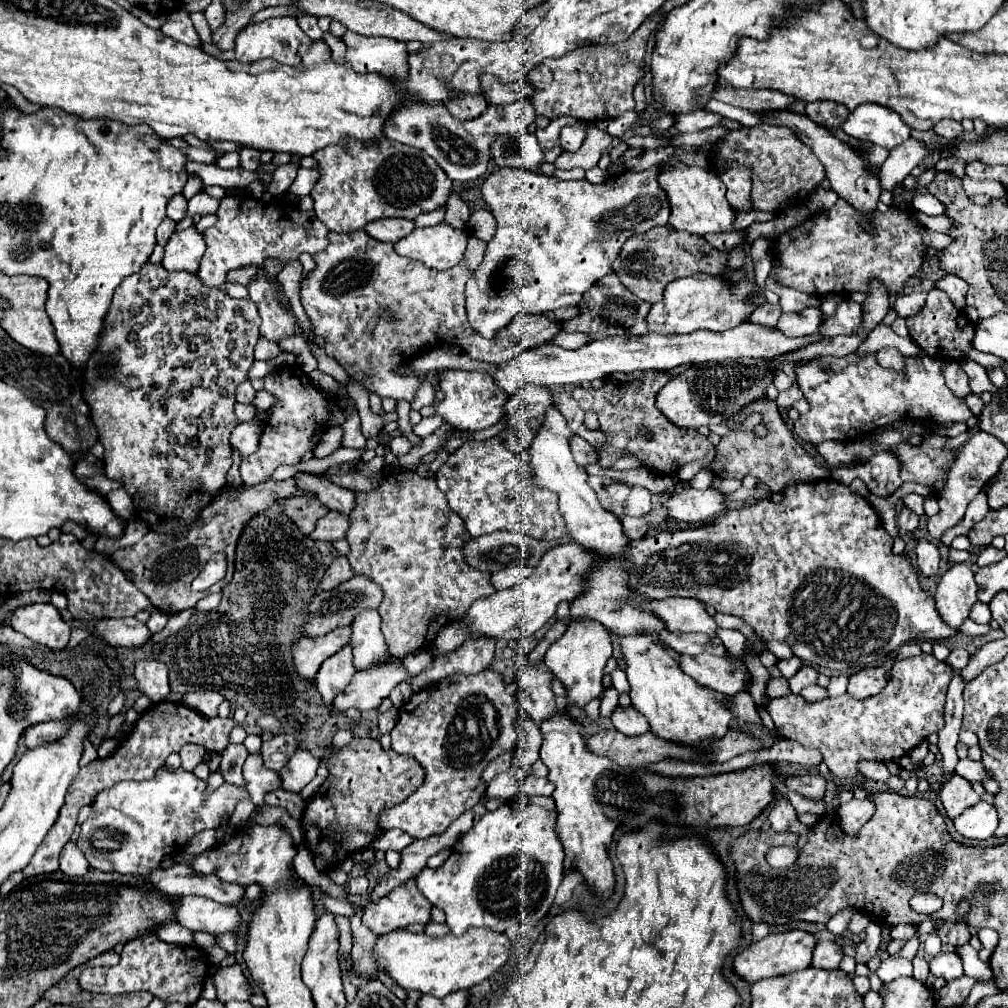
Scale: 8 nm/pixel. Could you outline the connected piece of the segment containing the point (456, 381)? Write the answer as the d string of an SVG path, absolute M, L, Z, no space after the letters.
M459 369L445 371L445 375L439 383L439 389L443 391L443 401L437 403L435 409L455 429L481 431L481 429L487 429L487 427L499 423L505 417L503 407L505 407L509 395L505 395L503 391L497 391L497 385L493 383L493 379L489 379L489 375L485 375L481 371L459 371Z

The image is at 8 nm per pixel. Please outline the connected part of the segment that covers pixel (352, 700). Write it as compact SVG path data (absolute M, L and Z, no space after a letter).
M377 663L365 671L357 671L347 689L337 695L335 709L339 713L347 711L349 707L359 711L377 709L391 689L407 679L409 673L405 673L403 663Z

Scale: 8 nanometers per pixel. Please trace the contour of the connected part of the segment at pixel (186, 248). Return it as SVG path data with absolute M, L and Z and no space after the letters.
M189 227L185 231L173 233L173 237L169 239L165 247L163 267L167 271L189 271L197 275L197 267L203 253L205 253L203 235L195 227Z

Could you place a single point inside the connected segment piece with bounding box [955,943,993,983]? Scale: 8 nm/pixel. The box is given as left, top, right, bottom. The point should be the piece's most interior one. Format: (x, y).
(974, 967)

